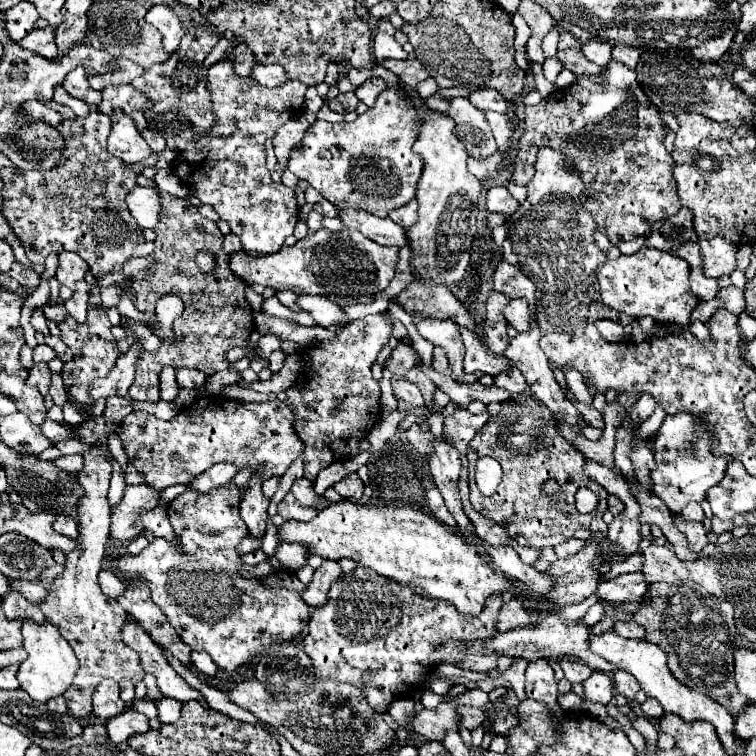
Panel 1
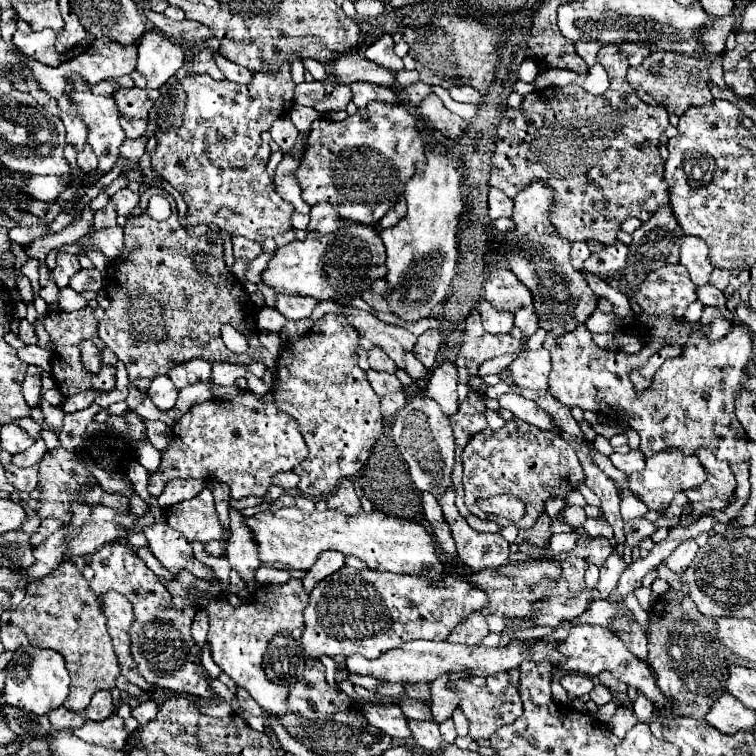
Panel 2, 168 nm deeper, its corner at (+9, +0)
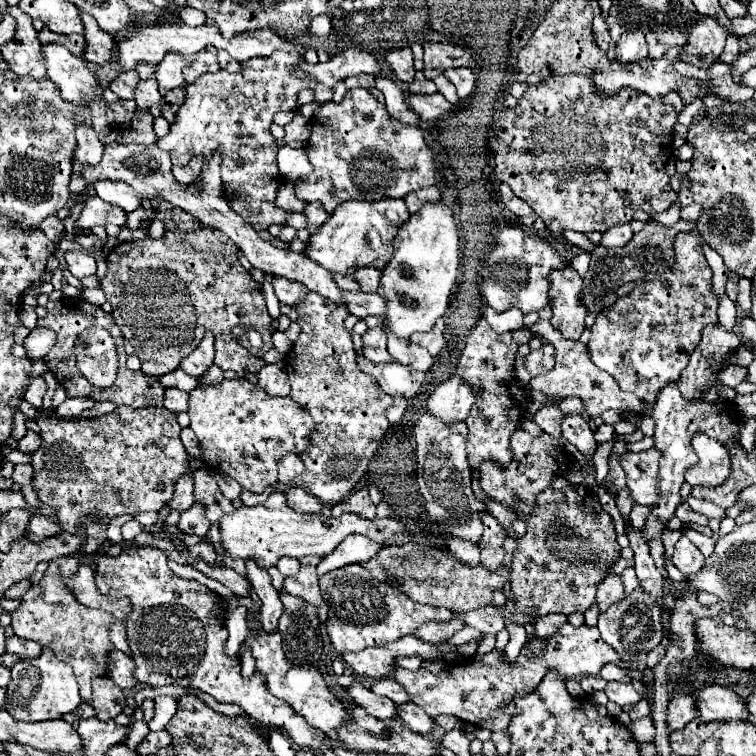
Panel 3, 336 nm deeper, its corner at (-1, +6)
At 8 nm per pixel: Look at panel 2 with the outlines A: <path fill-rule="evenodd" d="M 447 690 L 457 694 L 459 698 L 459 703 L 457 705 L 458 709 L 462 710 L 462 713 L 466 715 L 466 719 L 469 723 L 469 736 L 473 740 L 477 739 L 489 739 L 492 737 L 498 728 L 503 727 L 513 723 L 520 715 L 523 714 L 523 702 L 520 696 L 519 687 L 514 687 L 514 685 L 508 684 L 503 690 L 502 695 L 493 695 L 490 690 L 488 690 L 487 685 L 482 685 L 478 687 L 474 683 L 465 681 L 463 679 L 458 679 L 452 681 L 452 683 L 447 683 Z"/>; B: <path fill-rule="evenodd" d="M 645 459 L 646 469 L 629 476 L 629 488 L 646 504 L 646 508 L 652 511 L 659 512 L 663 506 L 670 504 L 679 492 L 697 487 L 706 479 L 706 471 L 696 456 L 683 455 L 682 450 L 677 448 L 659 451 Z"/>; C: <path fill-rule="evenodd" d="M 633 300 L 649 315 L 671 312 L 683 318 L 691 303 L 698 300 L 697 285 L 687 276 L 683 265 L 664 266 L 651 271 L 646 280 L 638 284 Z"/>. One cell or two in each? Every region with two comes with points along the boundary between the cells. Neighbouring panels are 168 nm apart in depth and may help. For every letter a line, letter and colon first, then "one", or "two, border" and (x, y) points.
A: one
B: one
C: one

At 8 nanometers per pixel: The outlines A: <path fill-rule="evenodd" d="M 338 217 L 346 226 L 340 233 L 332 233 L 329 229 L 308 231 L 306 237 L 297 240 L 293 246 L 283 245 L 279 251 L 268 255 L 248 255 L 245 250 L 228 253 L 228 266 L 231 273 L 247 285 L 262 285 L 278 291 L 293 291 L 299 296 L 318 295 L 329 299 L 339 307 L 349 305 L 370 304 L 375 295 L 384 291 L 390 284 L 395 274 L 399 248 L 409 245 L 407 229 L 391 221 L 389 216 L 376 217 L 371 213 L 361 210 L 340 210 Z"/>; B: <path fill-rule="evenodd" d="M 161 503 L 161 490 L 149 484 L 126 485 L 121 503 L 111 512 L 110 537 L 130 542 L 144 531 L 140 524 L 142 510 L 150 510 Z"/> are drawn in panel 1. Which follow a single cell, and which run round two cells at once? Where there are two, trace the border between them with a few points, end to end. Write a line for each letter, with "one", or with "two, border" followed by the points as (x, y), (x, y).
A: two, border (346, 228), (357, 228), (367, 237), (381, 244), (399, 247)
B: one

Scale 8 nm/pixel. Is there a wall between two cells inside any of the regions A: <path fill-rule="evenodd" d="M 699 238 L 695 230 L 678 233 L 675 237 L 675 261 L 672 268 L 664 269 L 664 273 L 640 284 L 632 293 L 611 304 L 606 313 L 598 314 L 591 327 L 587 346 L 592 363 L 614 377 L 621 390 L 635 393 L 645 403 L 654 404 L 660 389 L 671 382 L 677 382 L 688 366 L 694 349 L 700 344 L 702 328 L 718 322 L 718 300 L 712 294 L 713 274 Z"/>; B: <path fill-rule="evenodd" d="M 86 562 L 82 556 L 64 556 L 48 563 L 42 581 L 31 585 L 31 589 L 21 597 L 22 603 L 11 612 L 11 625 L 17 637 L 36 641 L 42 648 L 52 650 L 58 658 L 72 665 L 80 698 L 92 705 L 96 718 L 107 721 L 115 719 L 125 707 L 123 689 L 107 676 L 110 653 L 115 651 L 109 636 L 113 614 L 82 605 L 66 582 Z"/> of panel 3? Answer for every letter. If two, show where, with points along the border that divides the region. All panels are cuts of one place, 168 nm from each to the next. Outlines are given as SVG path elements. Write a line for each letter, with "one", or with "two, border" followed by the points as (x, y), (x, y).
A: one
B: two, border (106, 676), (99, 676), (91, 684), (91, 703)

